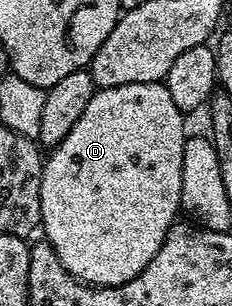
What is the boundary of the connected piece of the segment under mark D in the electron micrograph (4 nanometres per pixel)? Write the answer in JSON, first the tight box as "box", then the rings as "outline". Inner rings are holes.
{"box":[41,82,188,287],"outline":[[[162,82],[104,87],[96,90],[89,105],[85,105],[85,113],[77,117],[77,125],[73,125],[67,136],[46,156],[41,177],[41,231],[42,234],[47,234],[44,235],[46,242],[51,244],[59,260],[74,279],[89,283],[92,287],[125,285],[133,281],[133,277],[137,277],[137,273],[141,273],[141,269],[145,269],[145,265],[149,265],[153,257],[157,257],[157,249],[161,249],[169,229],[181,215],[181,161],[188,140],[188,136],[183,135],[183,119],[184,112],[179,111],[177,105],[173,105],[173,97],[169,97],[169,89]]]}

